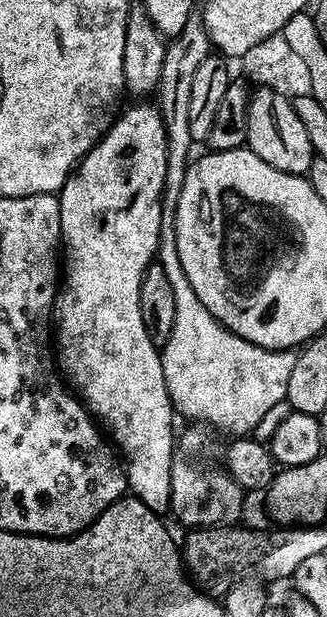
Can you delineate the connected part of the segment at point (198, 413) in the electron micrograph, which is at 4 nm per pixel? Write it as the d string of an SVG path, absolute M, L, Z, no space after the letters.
M191 19L180 31L178 37L169 38L164 67L160 71L160 83L156 90L156 108L162 114L162 122L166 128L166 174L162 188L162 227L156 254L157 264L164 267L168 280L172 282L172 292L176 295L176 323L172 323L172 335L168 335L168 343L161 346L162 366L164 367L164 383L168 387L170 401L174 405L175 414L191 417L191 422L205 423L211 430L223 429L230 435L250 435L254 428L264 419L265 413L276 403L286 400L288 378L296 367L298 353L293 349L265 349L256 343L248 343L231 329L222 324L200 303L196 291L192 291L192 283L188 283L188 275L184 275L184 267L180 267L180 251L176 247L176 207L180 203L180 190L184 187L184 175L190 166L192 154L190 148L196 145L192 131L188 131L188 110L192 104L192 82L196 79L196 70L204 59L212 55L210 37L200 19Z

